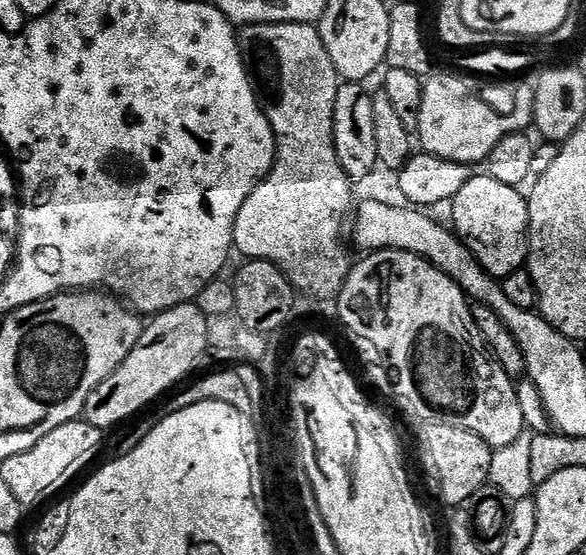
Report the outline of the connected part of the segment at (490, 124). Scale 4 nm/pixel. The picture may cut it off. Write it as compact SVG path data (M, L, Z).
M433 72L424 82L422 92L422 112L418 142L423 153L437 154L451 162L465 164L483 163L490 156L494 144L502 140L502 136L524 132L532 126L532 109L534 108L534 89L526 88L516 94L516 103L512 106L512 114L499 114L488 102L483 102L476 94L468 91L468 86L460 78L452 74Z

